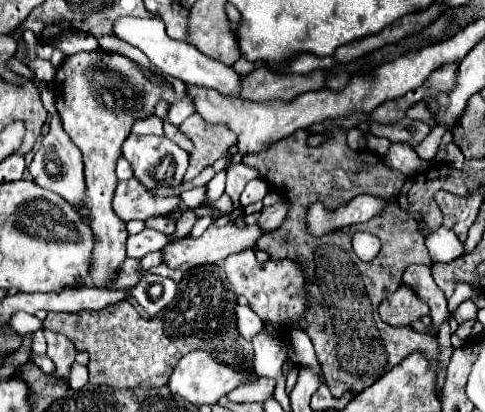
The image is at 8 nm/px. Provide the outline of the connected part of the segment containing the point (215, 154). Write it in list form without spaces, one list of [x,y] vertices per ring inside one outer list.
[[[194,113],[188,117],[180,129],[194,141],[194,151],[190,153],[190,167],[186,171],[186,181],[194,179],[208,165],[218,161],[224,151],[236,145],[236,135],[226,125],[212,125]]]

